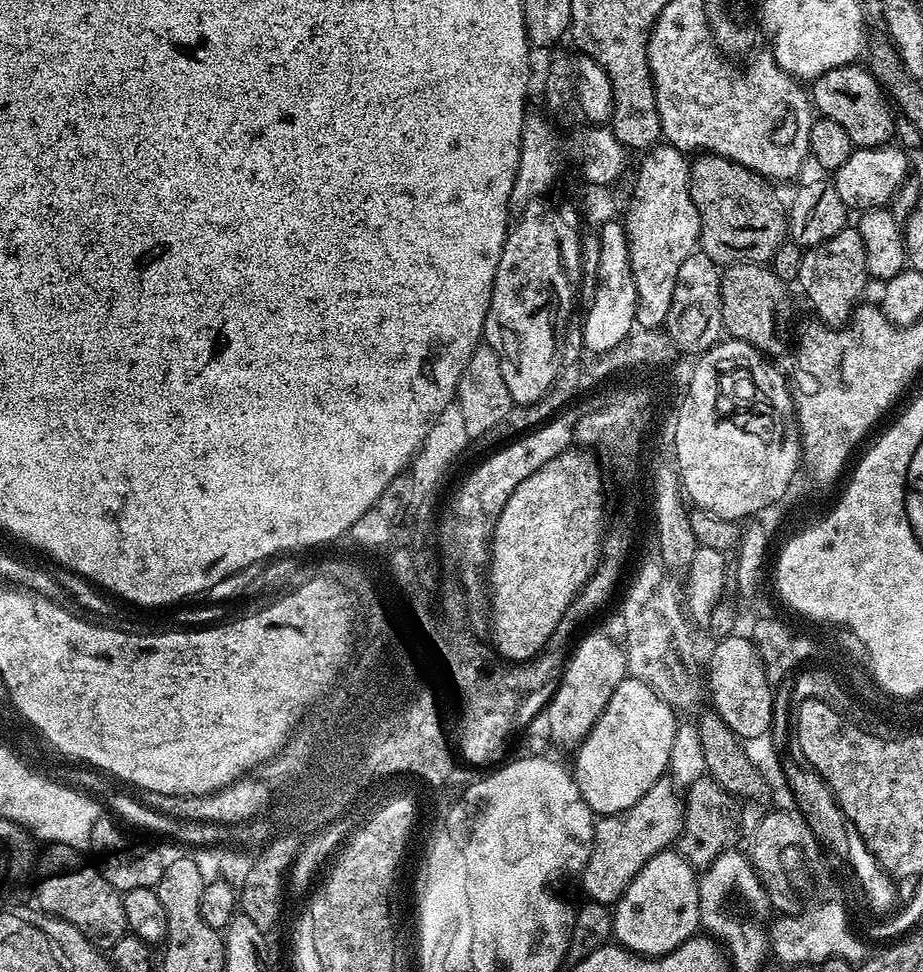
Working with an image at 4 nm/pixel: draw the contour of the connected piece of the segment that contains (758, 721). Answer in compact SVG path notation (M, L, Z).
M747 635L721 636L706 660L706 692L711 707L740 740L767 737L772 730L773 685L766 678L756 646Z

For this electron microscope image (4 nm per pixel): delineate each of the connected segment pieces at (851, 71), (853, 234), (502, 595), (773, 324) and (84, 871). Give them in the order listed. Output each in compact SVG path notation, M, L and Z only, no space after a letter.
M854 63L826 70L811 81L810 99L813 109L823 119L838 122L838 126L850 134L850 142L856 148L879 148L893 139L894 112L875 76L867 67L860 67Z
M845 226L841 232L834 234L834 238L826 238L826 242L805 251L798 287L808 295L813 310L820 315L817 316L819 323L827 324L829 328L838 328L849 323L861 299L859 296L863 294L867 284L870 284L870 277L866 266L866 246L862 244L860 233L855 227Z
M569 450L558 454L558 458L546 462L546 466L534 470L534 474L530 474L530 478L526 478L526 482L522 482L518 486L518 490L514 490L514 494L510 494L506 506L500 512L500 516L490 533L490 559L486 565L486 588L490 593L490 644L508 662L529 661L543 652L549 641L556 636L556 628L562 622L570 602L576 597L580 587L592 576L592 571L598 563L602 543L602 523L606 516L606 511L604 512L604 490L600 486L602 468L592 456L590 458L586 453L576 451Z
M734 264L723 269L722 318L724 332L733 340L746 342L765 357L777 358L788 348L788 319L792 316L792 300L785 281L763 264Z
M53 844L47 849L44 861L39 861L38 872L44 877L40 880L40 885L36 888L36 896L40 899L39 907L50 916L57 916L82 930L86 938L90 938L93 944L101 950L110 950L123 936L128 932L128 923L126 922L126 910L122 910L122 895L116 891L110 882L100 873L99 867L87 864L83 860L79 851L67 848L64 844Z

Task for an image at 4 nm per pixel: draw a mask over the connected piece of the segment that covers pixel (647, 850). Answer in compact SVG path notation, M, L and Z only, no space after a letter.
M662 778L654 786L650 786L650 790L646 790L646 794L642 794L642 798L638 798L638 802L634 802L634 806L613 816L600 816L596 820L590 858L584 863L578 876L585 894L588 895L585 897L593 904L615 905L616 901L620 899L620 895L628 889L630 882L638 874L638 870L642 870L642 866L646 866L646 862L650 862L650 858L654 858L654 854L669 851L679 841L680 831L683 828L684 801L671 779L668 778Z

